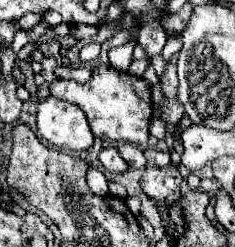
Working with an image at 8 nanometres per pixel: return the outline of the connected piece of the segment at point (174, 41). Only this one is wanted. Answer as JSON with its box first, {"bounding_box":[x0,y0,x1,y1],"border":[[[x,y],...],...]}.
{"bounding_box":[162,36,183,62],"border":[[[171,36],[162,51],[162,56],[166,62],[169,62],[172,56],[181,50],[183,42],[179,36]]]}

